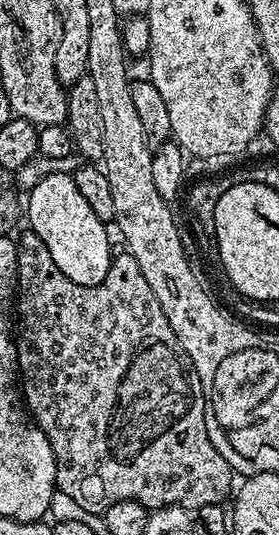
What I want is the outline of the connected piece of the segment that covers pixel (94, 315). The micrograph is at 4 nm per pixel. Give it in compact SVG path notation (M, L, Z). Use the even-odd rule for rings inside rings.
M23 231L22 237L17 237L18 246L18 279L16 281L16 343L18 345L18 371L20 373L20 391L24 397L24 403L35 424L40 426L40 430L48 438L48 442L52 446L52 454L56 462L56 478L54 479L57 491L68 494L68 498L73 498L77 504L84 506L84 510L105 514L108 506L112 506L116 502L124 502L125 500L135 500L140 502L148 509L166 508L169 504L178 504L181 508L187 510L196 510L200 506L208 506L209 504L222 504L225 496L231 495L232 489L235 487L235 473L230 467L230 463L220 454L220 450L216 450L216 446L212 446L212 438L208 438L208 430L206 429L206 399L202 393L202 383L196 374L194 364L188 358L188 354L184 350L184 346L180 346L180 342L176 338L176 334L172 330L172 326L168 326L168 318L164 318L164 310L160 306L160 302L156 302L156 294L152 294L152 286L148 286L148 282L144 278L144 274L140 274L140 262L136 262L136 258L132 258L129 252L119 251L118 256L115 255L110 261L110 269L105 278L96 286L80 286L76 282L72 282L72 278L68 278L56 266L56 262L52 262L52 254L48 254L48 246L44 246L44 242L34 232Z

